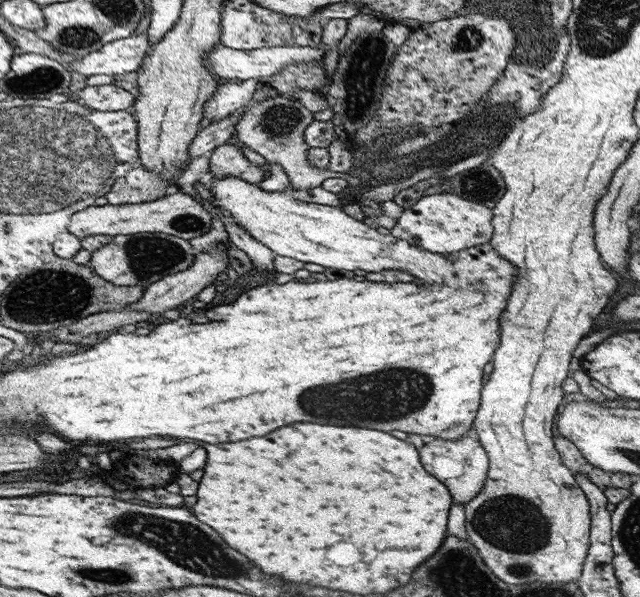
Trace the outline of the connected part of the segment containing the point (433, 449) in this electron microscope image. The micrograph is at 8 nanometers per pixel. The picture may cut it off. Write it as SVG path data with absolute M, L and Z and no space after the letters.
M472 430L465 432L459 440L441 440L441 438L427 434L423 434L423 436L411 434L411 436L407 436L407 442L417 448L419 460L421 460L425 472L435 476L443 486L447 486L447 490L453 498L453 504L465 506L484 485L483 480L485 480L485 472L488 468L488 459Z

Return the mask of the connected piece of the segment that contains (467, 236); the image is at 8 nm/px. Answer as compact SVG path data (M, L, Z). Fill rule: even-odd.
M430 191L397 215L395 225L388 231L395 239L405 240L423 250L449 254L477 244L485 244L493 232L491 217L491 209L483 204L455 194Z

